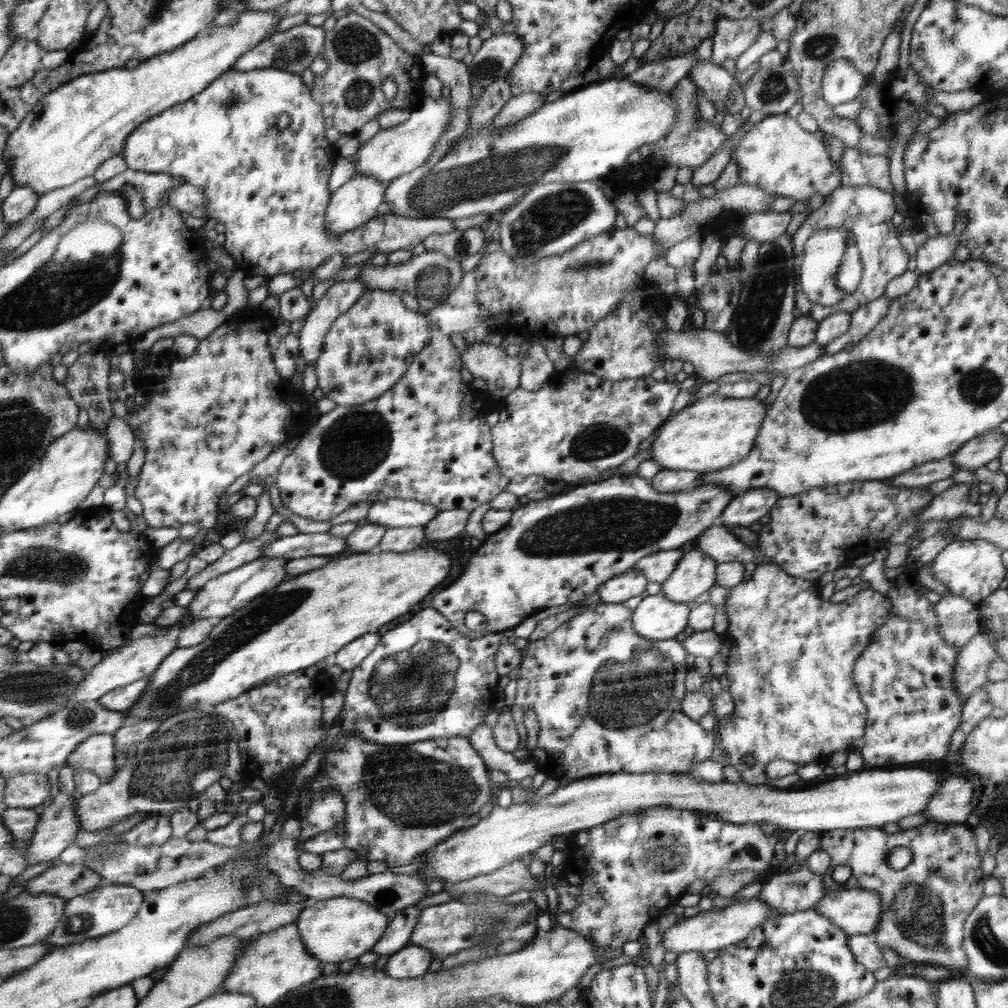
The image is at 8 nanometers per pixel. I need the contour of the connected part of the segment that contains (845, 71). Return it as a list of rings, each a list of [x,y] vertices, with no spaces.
[[[836,59],[828,63],[821,78],[823,100],[831,107],[854,101],[866,78],[849,60]]]

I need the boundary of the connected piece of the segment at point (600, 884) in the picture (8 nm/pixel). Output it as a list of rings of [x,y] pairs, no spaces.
[[[672,807],[646,808],[640,813],[621,815],[616,820],[587,831],[577,831],[564,839],[562,848],[565,860],[556,871],[559,879],[559,884],[556,884],[558,907],[555,910],[558,924],[580,933],[584,940],[594,942],[599,961],[623,957],[624,945],[636,941],[643,934],[644,927],[663,915],[668,906],[676,904],[695,880],[710,885],[726,871],[737,873],[746,870],[754,871],[760,879],[775,858],[776,843],[778,838],[758,825],[734,826],[728,821],[702,813],[702,810]]]

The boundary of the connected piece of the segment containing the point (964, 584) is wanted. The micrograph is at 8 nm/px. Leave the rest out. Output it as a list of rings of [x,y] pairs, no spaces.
[[[956,539],[945,546],[932,561],[932,576],[943,582],[950,593],[963,596],[974,605],[980,603],[995,590],[1004,580],[1007,568],[1002,565],[1003,550],[987,540]]]

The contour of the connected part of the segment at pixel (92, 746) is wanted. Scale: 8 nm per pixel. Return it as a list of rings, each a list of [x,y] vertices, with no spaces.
[[[92,735],[84,740],[76,750],[72,751],[66,765],[74,768],[87,768],[99,776],[102,782],[108,782],[116,772],[114,758],[116,756],[116,740],[114,735]]]

